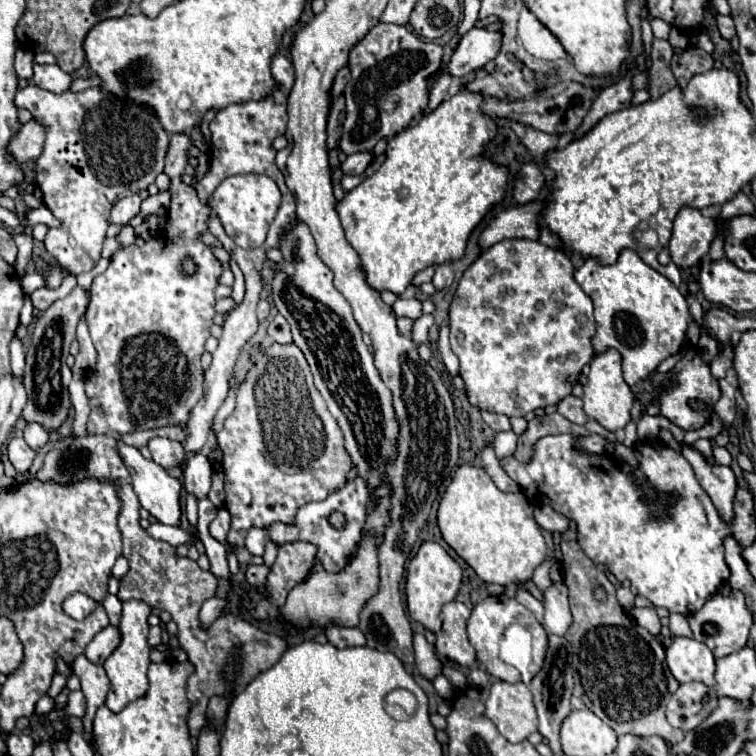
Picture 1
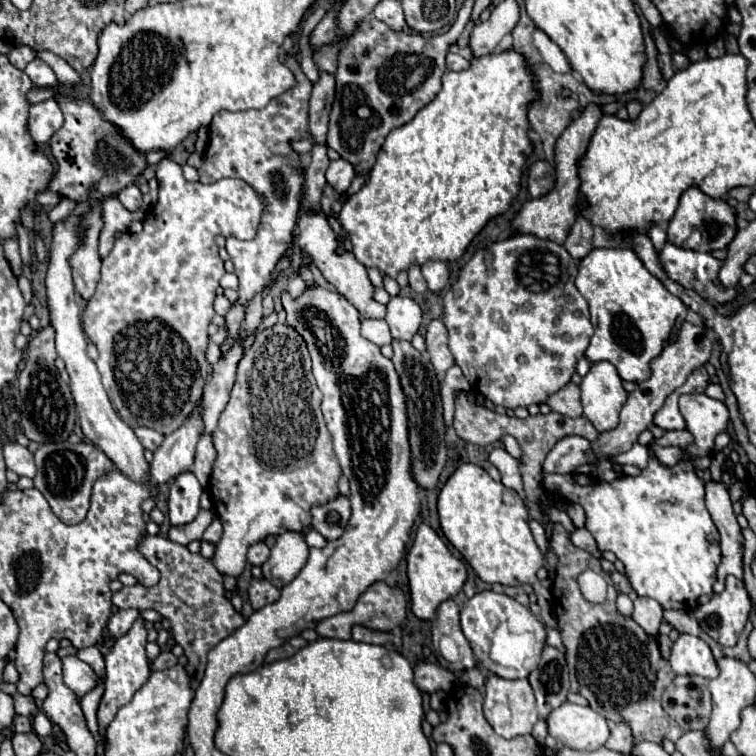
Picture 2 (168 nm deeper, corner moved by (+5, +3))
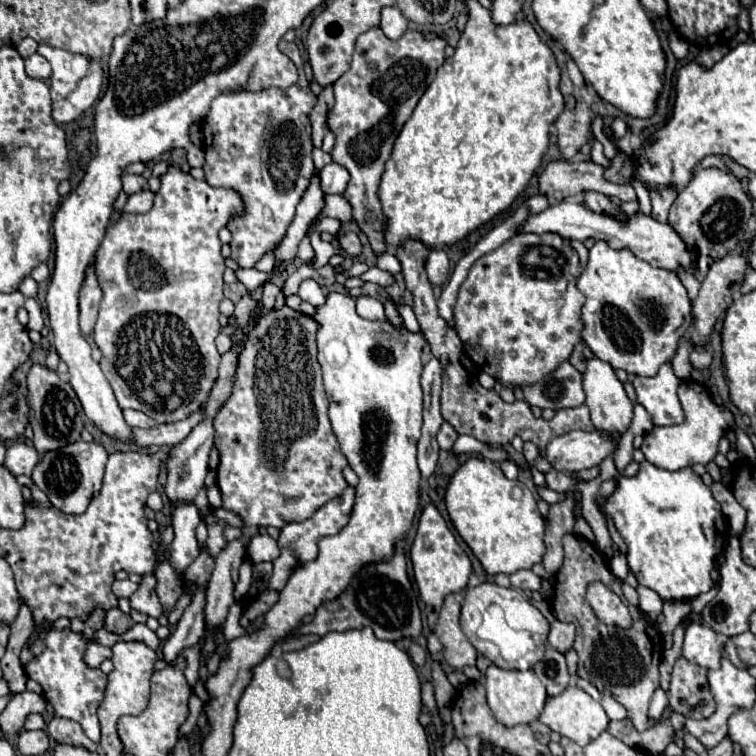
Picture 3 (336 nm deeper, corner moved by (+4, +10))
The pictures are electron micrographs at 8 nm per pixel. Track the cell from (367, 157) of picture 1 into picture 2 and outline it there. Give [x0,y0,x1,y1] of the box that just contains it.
[326,159,354,193]

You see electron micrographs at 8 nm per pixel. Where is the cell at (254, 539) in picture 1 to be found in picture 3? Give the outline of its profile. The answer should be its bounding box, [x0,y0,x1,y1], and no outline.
[247,534,279,564]

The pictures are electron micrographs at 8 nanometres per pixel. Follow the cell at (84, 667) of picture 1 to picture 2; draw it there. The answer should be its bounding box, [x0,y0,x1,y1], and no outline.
[78,645,104,679]

